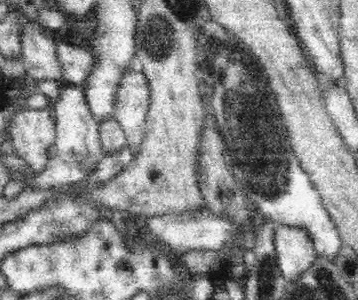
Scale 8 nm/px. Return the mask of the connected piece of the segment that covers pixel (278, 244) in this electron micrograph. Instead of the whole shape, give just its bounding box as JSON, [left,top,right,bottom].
[272,226,317,284]

